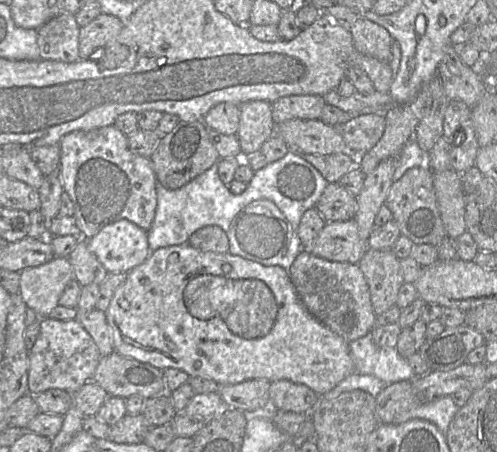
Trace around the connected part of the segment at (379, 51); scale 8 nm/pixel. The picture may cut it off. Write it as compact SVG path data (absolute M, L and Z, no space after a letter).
M359 16L349 31L357 51L390 63L394 39L384 27Z

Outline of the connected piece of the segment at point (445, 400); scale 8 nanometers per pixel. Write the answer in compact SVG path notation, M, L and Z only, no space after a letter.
M442 396L398 414L390 424L402 424L413 419L422 419L436 425L446 435L450 422L458 411L451 396Z

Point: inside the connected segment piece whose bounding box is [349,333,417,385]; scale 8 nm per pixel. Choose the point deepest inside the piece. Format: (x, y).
(386, 364)

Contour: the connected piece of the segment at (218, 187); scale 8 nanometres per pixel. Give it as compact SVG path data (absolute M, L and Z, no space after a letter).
M291 150L282 159L268 163L255 171L246 190L240 195L232 194L228 185L220 180L217 163L179 189L168 190L157 182L155 217L151 228L147 231L150 252L159 248L186 244L194 232L214 225L226 233L229 241L228 253L265 266L281 266L288 272L291 264L303 249L298 237L301 217L306 210L315 207L327 184L328 182L318 170L304 160L299 153Z

